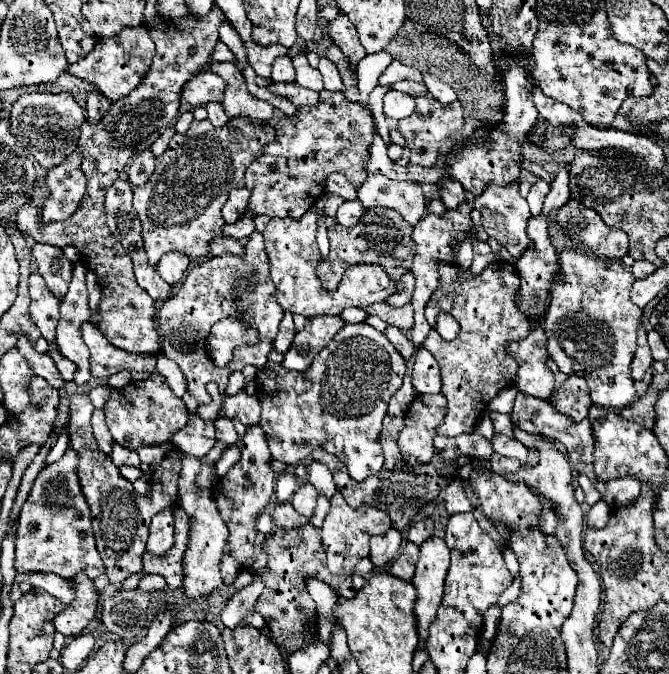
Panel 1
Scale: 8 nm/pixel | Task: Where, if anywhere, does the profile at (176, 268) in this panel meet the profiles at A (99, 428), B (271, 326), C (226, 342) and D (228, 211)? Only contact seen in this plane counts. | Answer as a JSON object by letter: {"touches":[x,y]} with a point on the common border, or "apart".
{"A":"apart","B":{"touches":[182,278]},"C":"apart","D":"apart"}

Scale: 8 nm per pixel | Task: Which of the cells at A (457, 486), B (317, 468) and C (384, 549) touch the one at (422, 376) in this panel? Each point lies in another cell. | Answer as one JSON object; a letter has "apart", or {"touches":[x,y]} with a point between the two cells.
{"A":"apart","B":"apart","C":"apart"}

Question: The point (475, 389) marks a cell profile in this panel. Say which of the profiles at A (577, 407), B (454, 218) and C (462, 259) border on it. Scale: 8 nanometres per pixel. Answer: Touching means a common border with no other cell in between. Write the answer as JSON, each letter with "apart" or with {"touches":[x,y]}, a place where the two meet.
{"A":"apart","B":{"touches":[429,299]},"C":{"touches":[461,266]}}

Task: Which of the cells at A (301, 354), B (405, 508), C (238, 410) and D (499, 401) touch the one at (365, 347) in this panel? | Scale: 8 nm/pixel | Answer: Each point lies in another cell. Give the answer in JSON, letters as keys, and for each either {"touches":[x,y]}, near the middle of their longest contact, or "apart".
{"A":{"touches":[314,358]},"B":{"touches":[382,455]},"C":{"touches":[260,407]},"D":"apart"}

